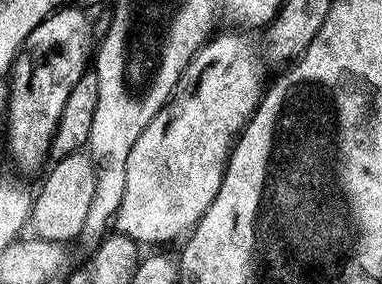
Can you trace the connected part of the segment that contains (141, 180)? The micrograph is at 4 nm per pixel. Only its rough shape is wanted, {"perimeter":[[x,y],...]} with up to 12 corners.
{"perimeter":[[245,32],[211,36],[128,154],[112,225],[194,229],[258,106]]}

